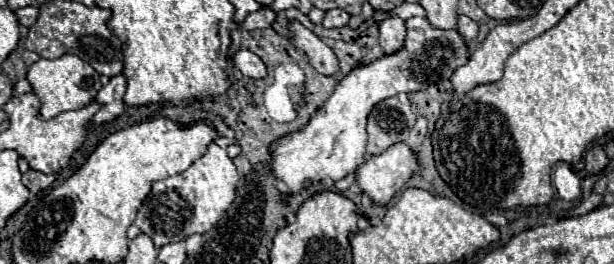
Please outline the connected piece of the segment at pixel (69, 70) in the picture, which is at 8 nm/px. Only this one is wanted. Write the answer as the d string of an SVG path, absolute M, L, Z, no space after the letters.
M69 53L61 55L59 59L53 59L53 61L39 59L37 63L33 63L29 67L27 79L33 85L33 93L37 93L43 103L41 111L39 111L41 119L53 119L63 111L85 107L87 103L91 103L95 99L95 95L103 87L99 81L99 73L87 61L79 59L77 55L69 55Z

